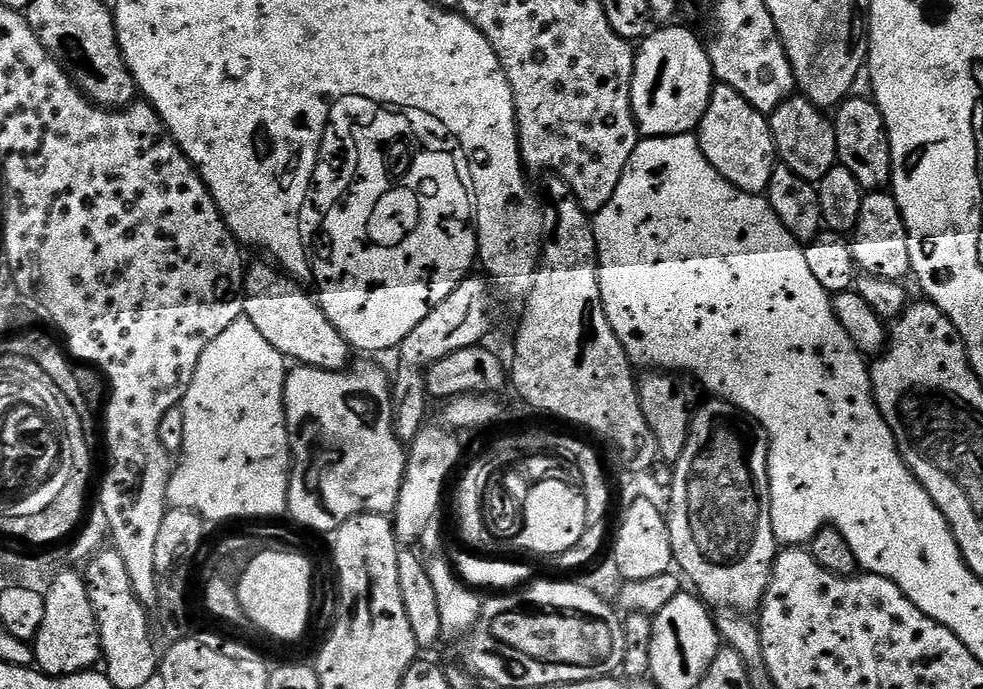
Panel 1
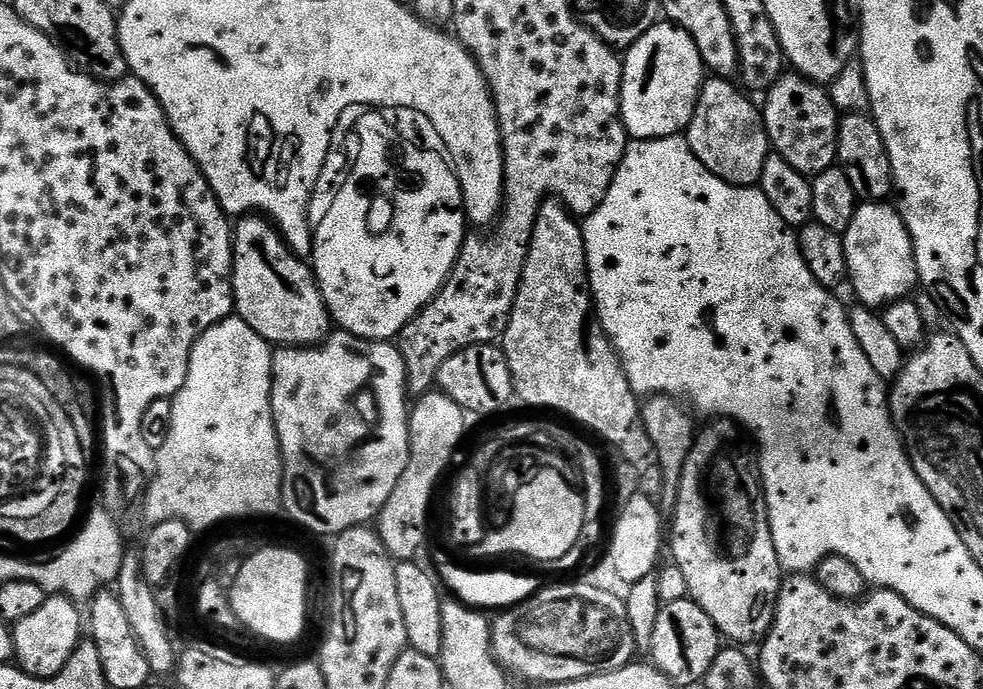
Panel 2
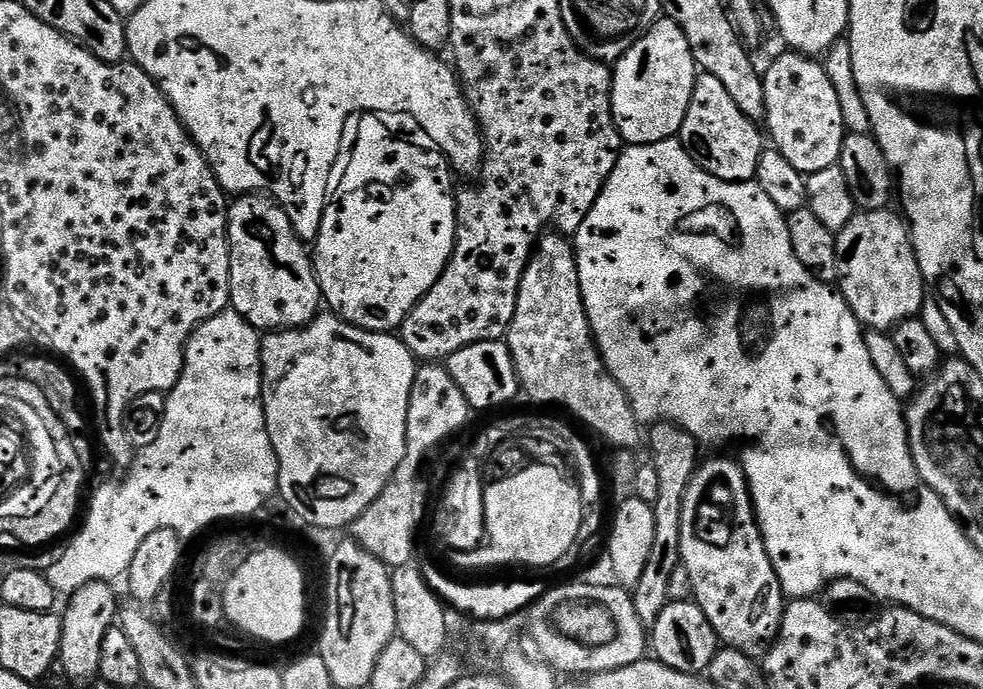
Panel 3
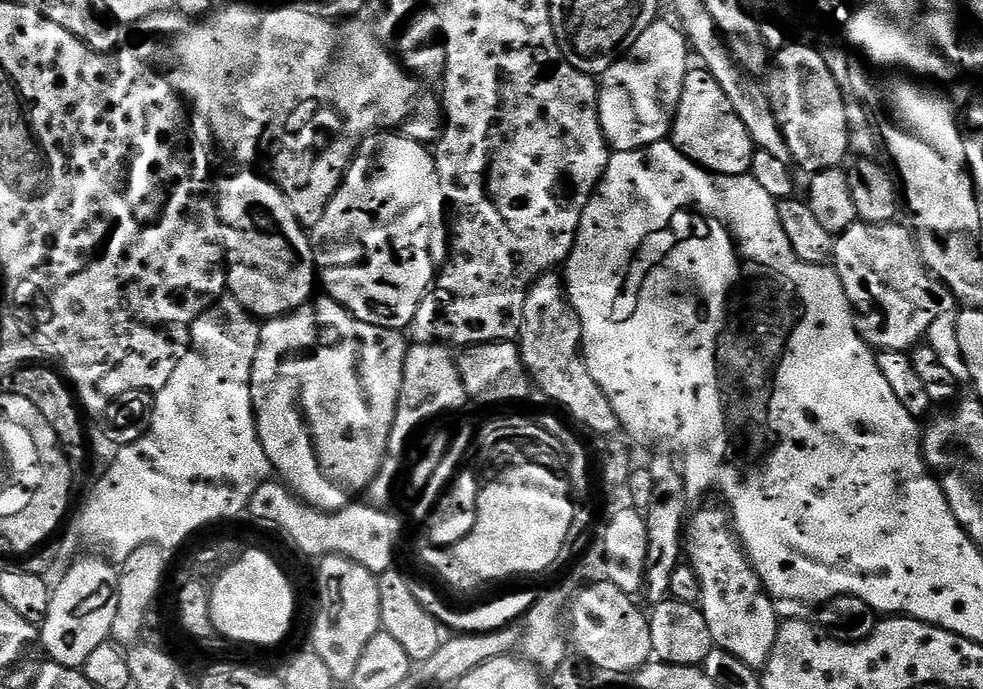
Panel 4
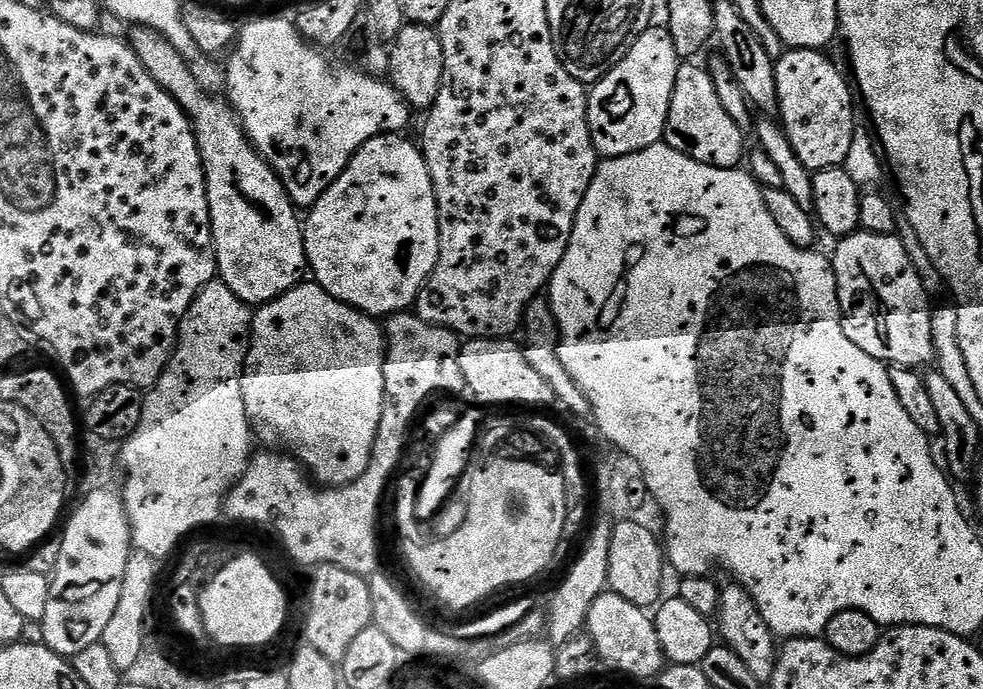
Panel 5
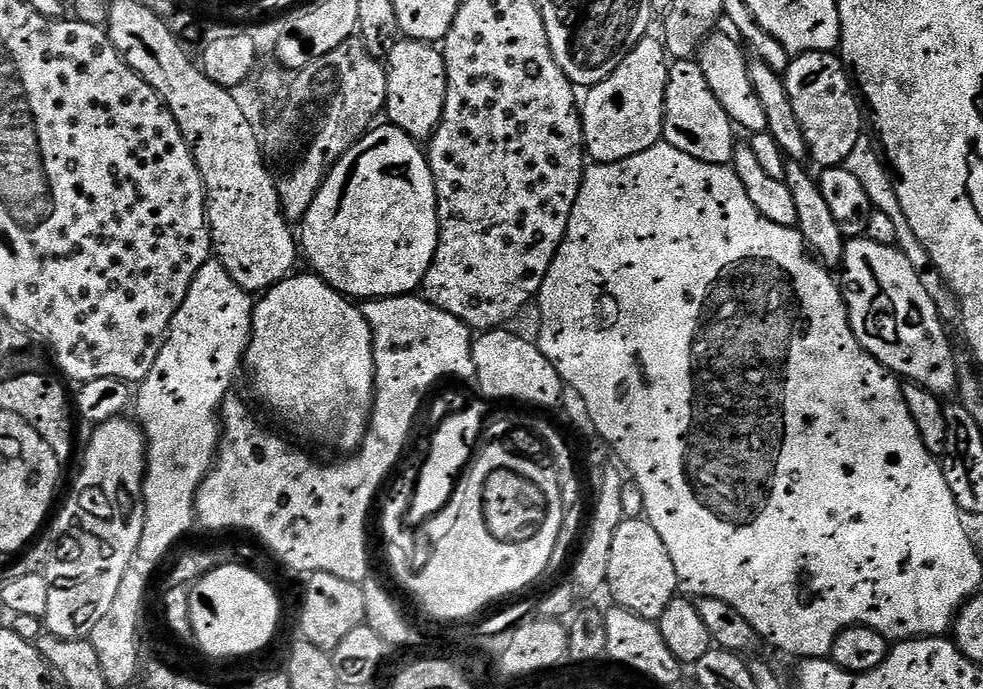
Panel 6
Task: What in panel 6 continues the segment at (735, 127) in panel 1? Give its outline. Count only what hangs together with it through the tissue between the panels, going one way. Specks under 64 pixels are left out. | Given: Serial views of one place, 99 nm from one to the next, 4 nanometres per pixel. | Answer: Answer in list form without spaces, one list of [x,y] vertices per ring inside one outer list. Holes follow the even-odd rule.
[[[695,59],[672,60],[664,99],[663,143],[690,154],[690,158],[698,158],[698,162],[731,165],[738,143],[735,131],[734,123],[710,90],[702,66]]]

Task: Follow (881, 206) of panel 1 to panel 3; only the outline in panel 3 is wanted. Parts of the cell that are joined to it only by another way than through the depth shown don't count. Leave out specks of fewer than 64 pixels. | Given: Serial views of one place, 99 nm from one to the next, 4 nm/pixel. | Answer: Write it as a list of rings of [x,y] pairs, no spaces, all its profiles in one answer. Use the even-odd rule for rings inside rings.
[[[892,210],[857,211],[855,218],[837,235],[836,249],[840,271],[838,291],[846,298],[850,310],[865,329],[888,332],[903,320],[920,315],[926,299],[926,285],[912,245],[912,234],[903,215],[895,216]]]

